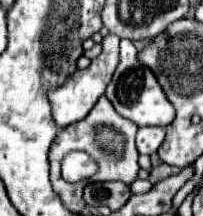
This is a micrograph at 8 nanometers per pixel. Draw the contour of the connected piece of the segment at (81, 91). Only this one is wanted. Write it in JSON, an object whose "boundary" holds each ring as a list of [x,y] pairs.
{"boundary":[[[107,34],[103,38],[103,52],[95,60],[91,60],[91,66],[85,68],[85,70],[77,70],[63,86],[59,86],[57,90],[53,90],[49,94],[51,108],[53,108],[53,118],[55,118],[59,128],[63,128],[71,122],[83,120],[89,114],[89,110],[95,106],[99,96],[105,94],[107,82],[111,82],[111,76],[113,76],[117,64],[119,64],[119,38],[115,38],[113,34]]]}

